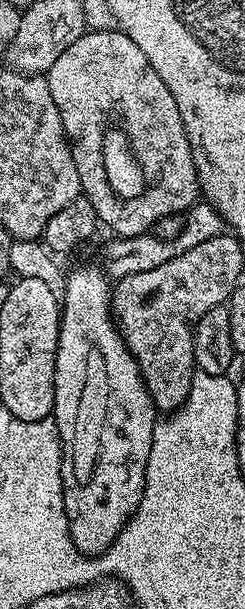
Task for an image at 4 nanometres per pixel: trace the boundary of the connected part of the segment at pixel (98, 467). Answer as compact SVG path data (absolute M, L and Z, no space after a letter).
M101 265L78 266L66 278L66 291L60 294L60 321L58 324L58 347L56 348L56 376L54 377L54 413L52 415L58 435L62 441L62 495L64 496L64 512L68 516L68 528L76 548L81 554L97 556L103 554L116 540L119 532L126 527L126 522L136 512L142 499L146 483L146 465L148 452L152 448L156 411L152 396L148 396L148 388L142 379L140 368L132 356L132 352L124 344L122 333L118 331L110 308L112 282Z

